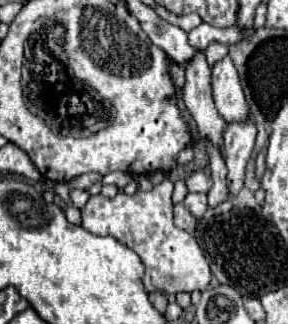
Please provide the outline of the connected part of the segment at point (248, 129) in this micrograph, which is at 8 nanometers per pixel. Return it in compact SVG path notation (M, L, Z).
M252 115L248 117L248 121L230 123L224 131L224 153L226 153L226 167L228 167L228 175L226 175L228 197L236 197L244 185L246 163L252 155L254 139L256 139L256 125L254 125Z

